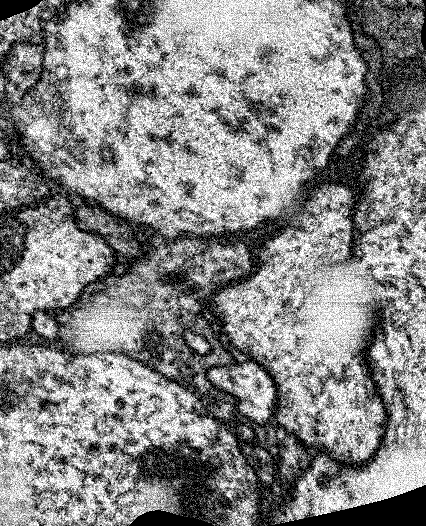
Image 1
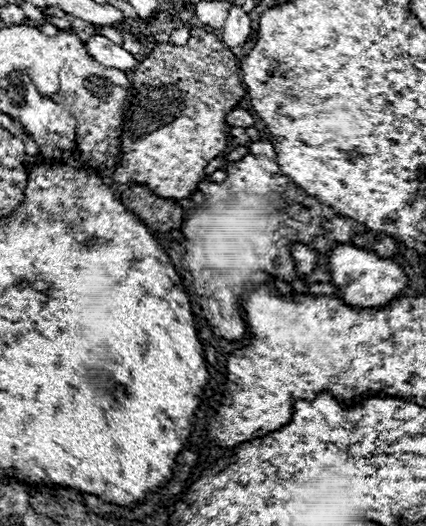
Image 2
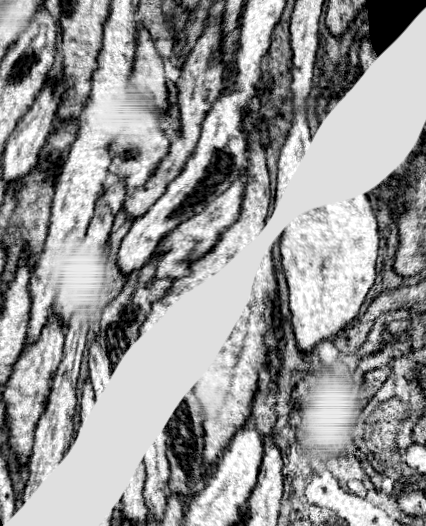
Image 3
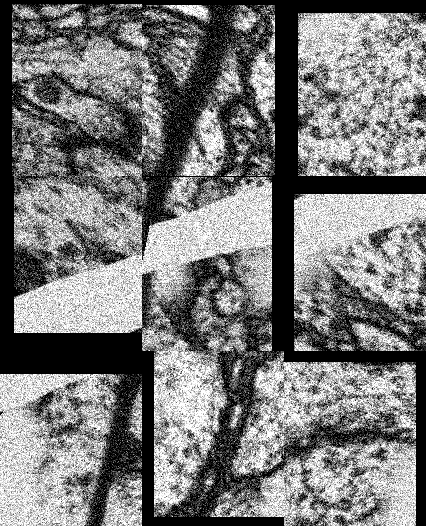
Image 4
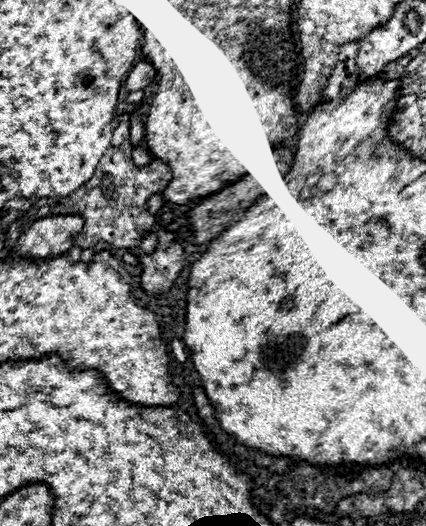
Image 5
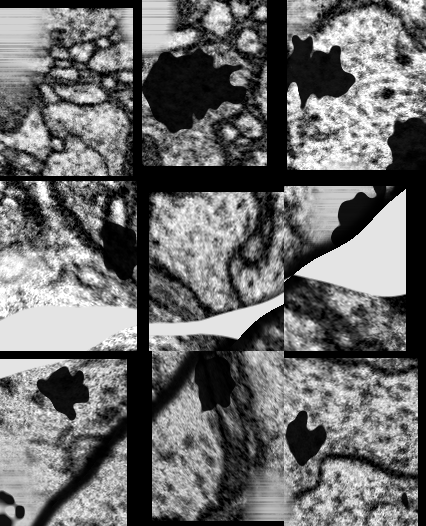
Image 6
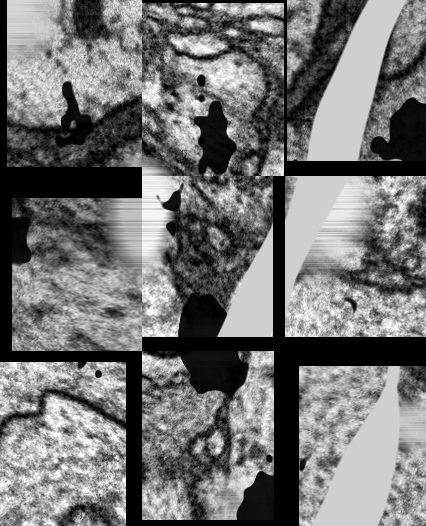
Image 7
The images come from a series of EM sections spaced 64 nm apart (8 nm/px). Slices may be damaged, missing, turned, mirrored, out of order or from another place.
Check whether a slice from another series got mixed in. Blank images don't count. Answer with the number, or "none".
3

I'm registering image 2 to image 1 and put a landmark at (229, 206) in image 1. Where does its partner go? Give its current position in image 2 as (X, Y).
(174, 325)

